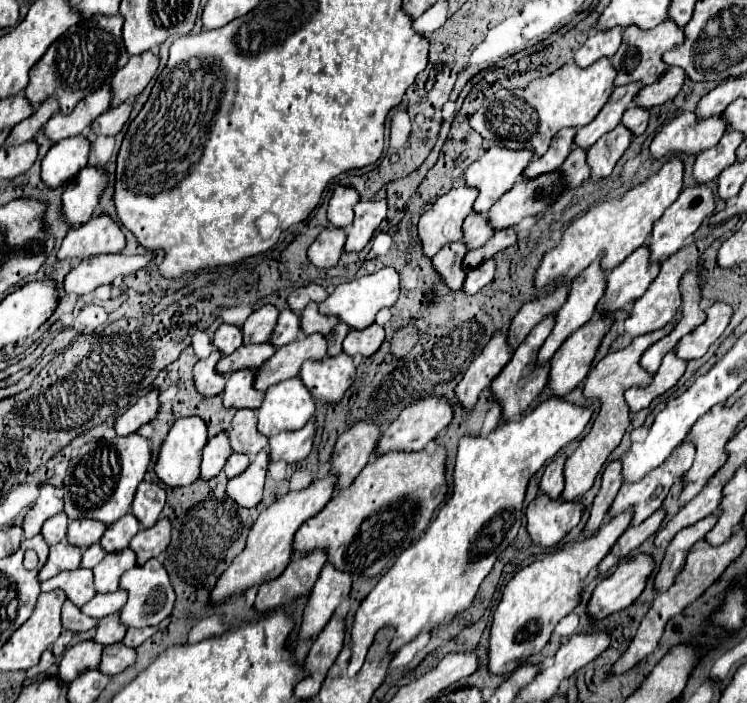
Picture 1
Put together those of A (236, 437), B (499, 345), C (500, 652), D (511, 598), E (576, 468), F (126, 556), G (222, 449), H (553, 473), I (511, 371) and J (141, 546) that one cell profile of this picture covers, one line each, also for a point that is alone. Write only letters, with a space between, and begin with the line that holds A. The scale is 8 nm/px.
A
B
C D
E
F
G
H
I
J

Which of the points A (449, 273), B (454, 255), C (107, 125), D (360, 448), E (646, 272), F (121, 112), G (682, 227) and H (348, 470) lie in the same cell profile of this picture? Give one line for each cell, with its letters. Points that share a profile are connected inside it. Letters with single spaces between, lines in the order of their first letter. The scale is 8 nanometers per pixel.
A B
C F
D H
E
G

